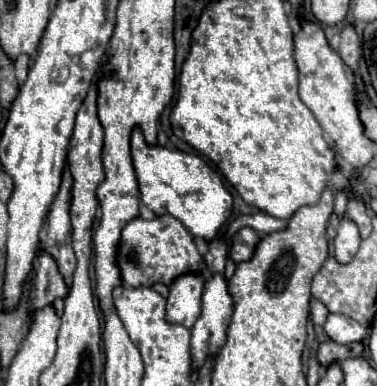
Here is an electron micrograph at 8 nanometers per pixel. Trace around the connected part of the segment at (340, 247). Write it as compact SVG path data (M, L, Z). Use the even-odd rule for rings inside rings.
M343 217L339 223L339 229L337 229L337 237L333 239L337 263L349 263L355 257L359 243L361 243L361 237L359 237L357 225L353 221L349 221L347 217Z

